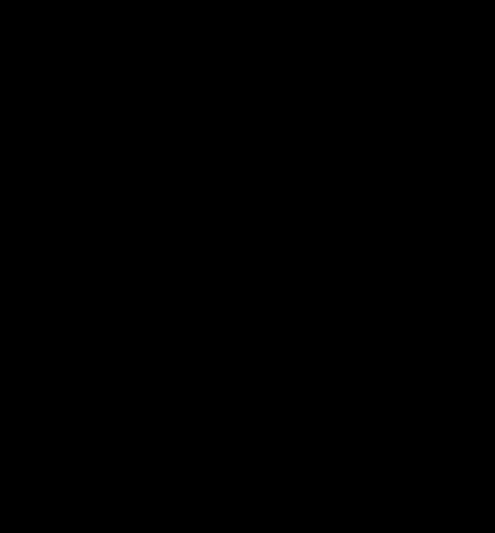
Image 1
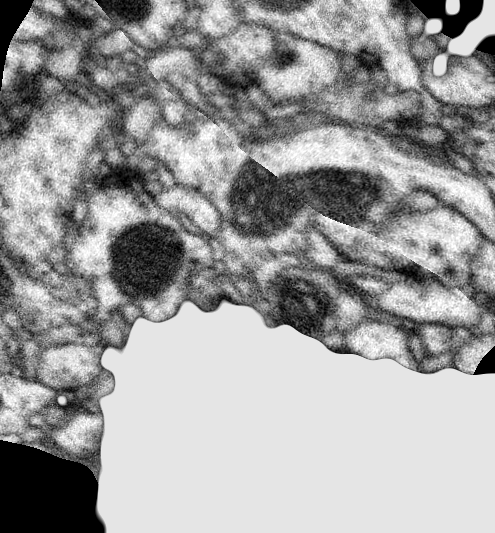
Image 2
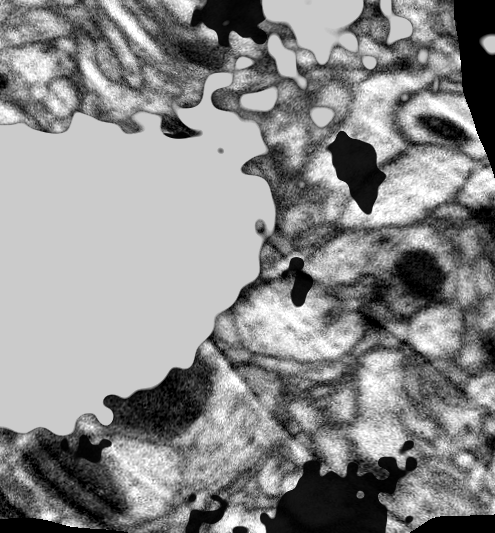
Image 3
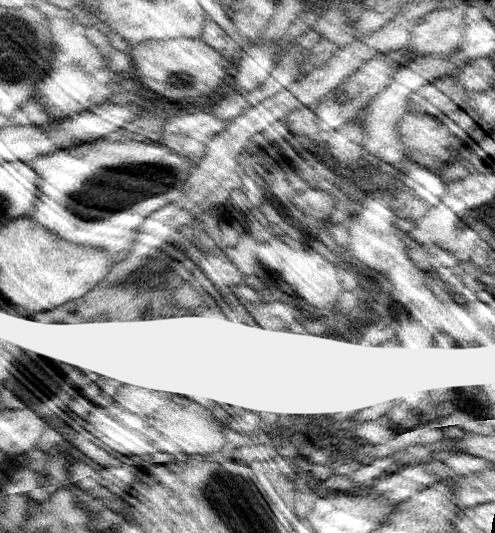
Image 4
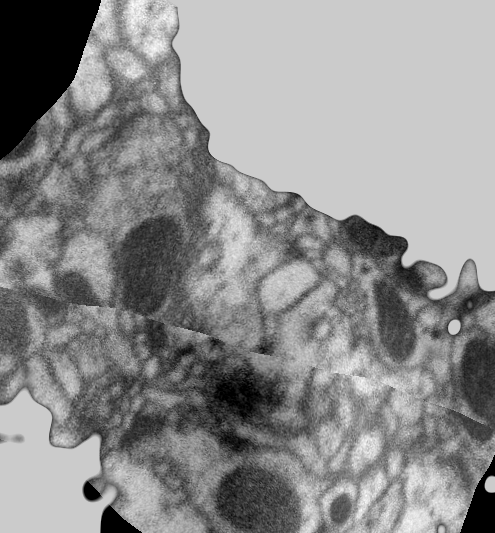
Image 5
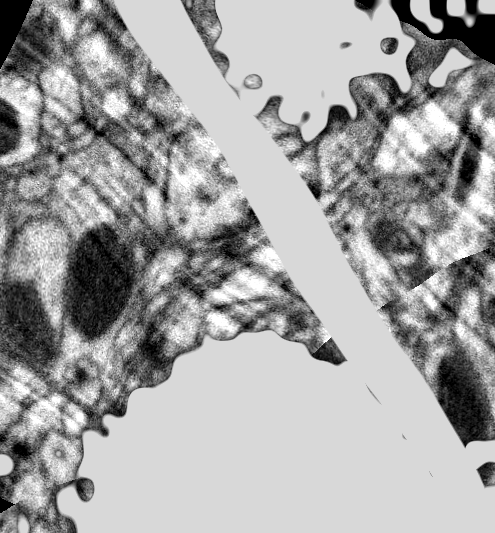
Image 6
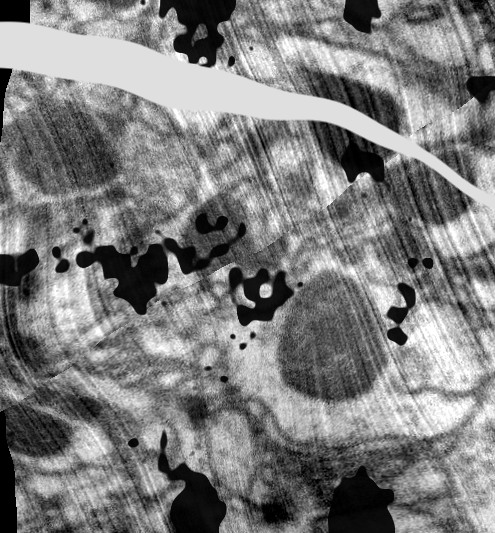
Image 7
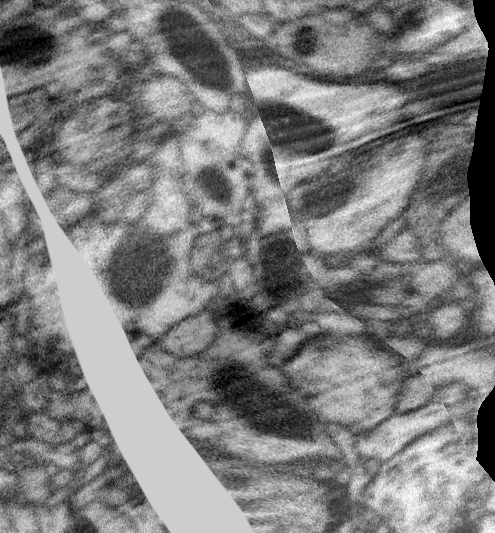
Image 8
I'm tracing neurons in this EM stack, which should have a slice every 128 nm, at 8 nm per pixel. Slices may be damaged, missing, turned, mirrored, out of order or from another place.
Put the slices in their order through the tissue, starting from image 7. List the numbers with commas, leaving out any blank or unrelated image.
7, 2, 8, 5, 6, 3, 4

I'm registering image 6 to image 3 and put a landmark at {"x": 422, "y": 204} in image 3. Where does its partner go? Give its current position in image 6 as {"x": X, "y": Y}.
{"x": 403, "y": 111}

